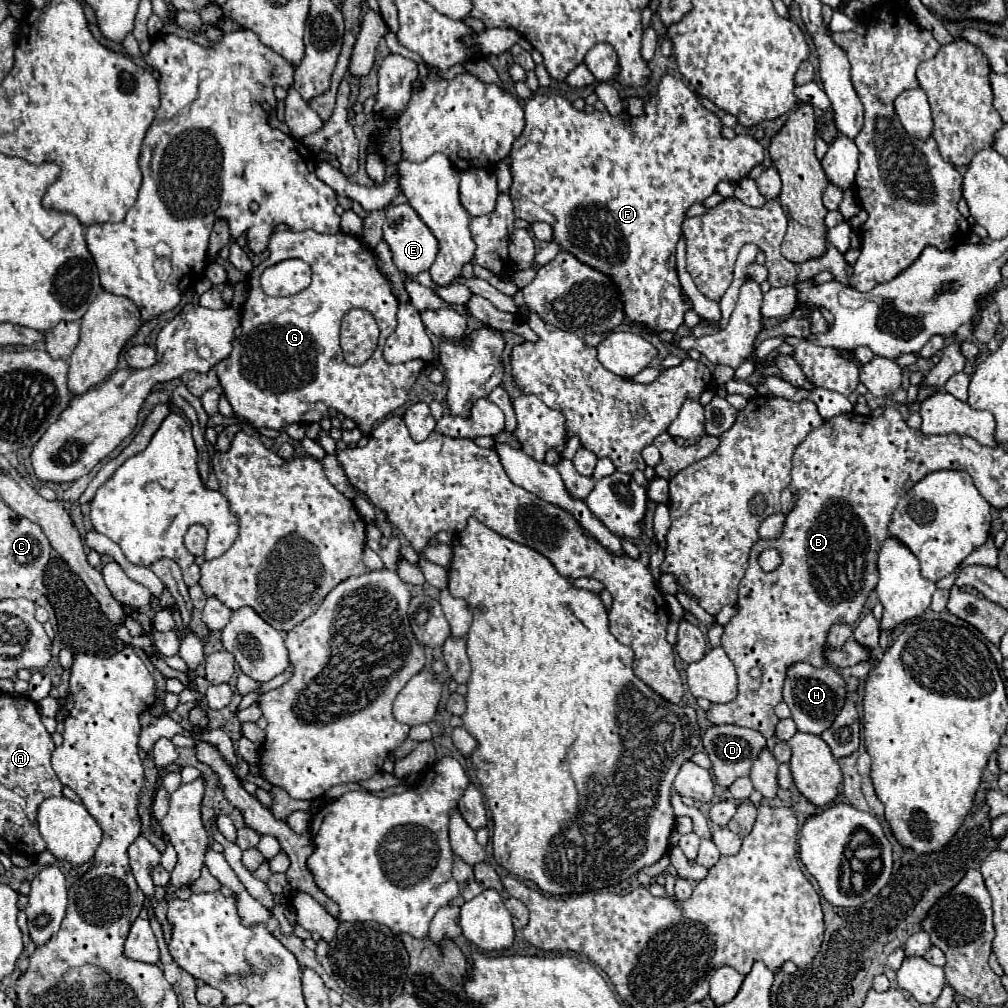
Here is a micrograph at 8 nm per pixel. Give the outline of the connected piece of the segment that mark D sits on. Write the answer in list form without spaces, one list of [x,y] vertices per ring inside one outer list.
[[[723,724],[723,726],[711,726],[709,730],[705,730],[703,746],[713,762],[713,776],[717,780],[717,784],[723,788],[729,788],[729,784],[733,784],[733,780],[749,774],[759,752],[765,748],[765,738],[757,730]]]

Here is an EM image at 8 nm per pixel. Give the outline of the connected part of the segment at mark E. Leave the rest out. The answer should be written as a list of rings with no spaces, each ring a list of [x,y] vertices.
[[[399,204],[391,206],[383,224],[383,240],[391,246],[393,252],[393,262],[403,274],[419,274],[431,268],[437,256],[437,238],[433,232],[425,226],[425,222],[417,216],[417,212],[409,204]]]

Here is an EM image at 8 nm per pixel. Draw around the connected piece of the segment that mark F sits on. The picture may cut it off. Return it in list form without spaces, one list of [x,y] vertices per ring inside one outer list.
[[[663,76],[657,94],[645,104],[645,112],[647,112],[647,116],[641,116],[641,118],[629,116],[627,112],[623,112],[619,116],[611,116],[607,110],[585,114],[581,110],[575,110],[571,106],[571,102],[559,94],[535,94],[525,104],[525,128],[523,128],[521,136],[517,136],[517,140],[513,142],[513,148],[509,154],[509,164],[511,164],[511,174],[513,174],[513,184],[509,188],[509,196],[515,206],[515,218],[523,218],[531,224],[535,220],[551,224],[553,238],[557,240],[557,244],[561,244],[563,250],[573,252],[573,256],[577,256],[581,262],[589,264],[591,268],[597,268],[597,270],[613,276],[613,282],[617,284],[617,288],[623,296],[621,300],[625,304],[625,316],[631,322],[633,320],[645,322],[655,330],[675,332],[683,324],[683,314],[691,308],[691,302],[685,300],[681,294],[681,284],[679,284],[679,278],[675,272],[675,244],[681,238],[681,224],[685,220],[685,212],[691,204],[703,202],[707,196],[711,196],[715,192],[715,186],[721,180],[737,182],[745,174],[749,174],[757,164],[763,162],[765,150],[763,150],[761,142],[757,142],[753,136],[747,136],[747,134],[737,134],[733,140],[723,138],[721,136],[721,128],[723,128],[721,120],[713,112],[709,112],[701,102],[697,102],[697,96],[681,80],[675,80],[673,76]]]

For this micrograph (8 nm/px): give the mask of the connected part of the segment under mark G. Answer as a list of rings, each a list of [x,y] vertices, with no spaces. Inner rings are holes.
[[[279,226],[271,236],[267,249],[270,252],[269,257],[259,266],[255,266],[253,272],[249,274],[249,296],[241,310],[243,334],[235,338],[233,352],[215,366],[217,378],[223,386],[223,392],[233,412],[245,418],[255,428],[283,430],[289,424],[319,422],[321,418],[327,416],[329,408],[335,408],[347,418],[355,420],[359,424],[359,430],[367,436],[373,430],[375,422],[387,418],[393,410],[397,410],[407,402],[409,390],[425,366],[421,360],[411,360],[405,364],[389,364],[383,358],[383,344],[387,336],[397,328],[399,302],[393,296],[385,276],[381,276],[371,248],[345,232],[337,232],[337,234],[319,234],[313,230],[293,232],[285,226]],[[290,258],[305,260],[309,266],[313,266],[311,286],[301,294],[287,296],[287,298],[267,296],[261,290],[259,276],[266,268]],[[351,308],[369,310],[381,330],[379,344],[373,352],[373,358],[369,358],[365,364],[359,366],[347,364],[343,358],[343,350],[339,348],[341,318]]]

